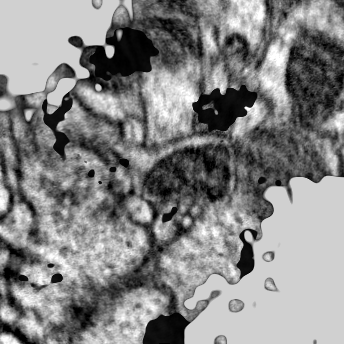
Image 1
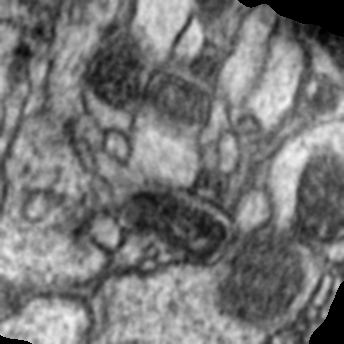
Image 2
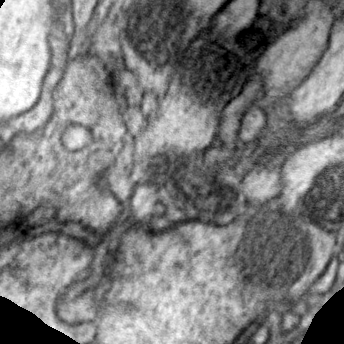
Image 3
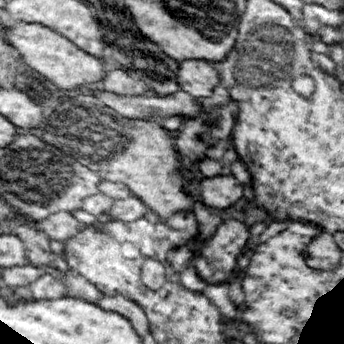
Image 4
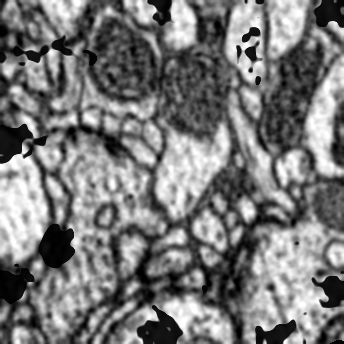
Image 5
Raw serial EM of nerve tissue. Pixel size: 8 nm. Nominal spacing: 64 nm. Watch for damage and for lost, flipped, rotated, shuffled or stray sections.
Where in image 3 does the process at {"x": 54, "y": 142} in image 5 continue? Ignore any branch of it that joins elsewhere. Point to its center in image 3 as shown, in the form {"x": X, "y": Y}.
{"x": 54, "y": 77}

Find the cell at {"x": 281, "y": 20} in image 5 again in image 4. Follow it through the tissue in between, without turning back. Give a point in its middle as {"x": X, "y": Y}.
{"x": 41, "y": 0}

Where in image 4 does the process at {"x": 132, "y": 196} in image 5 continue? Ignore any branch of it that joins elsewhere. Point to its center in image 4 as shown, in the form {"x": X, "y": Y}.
{"x": 188, "y": 330}

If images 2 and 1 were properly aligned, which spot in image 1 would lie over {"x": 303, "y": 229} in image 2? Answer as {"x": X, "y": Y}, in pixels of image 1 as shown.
{"x": 301, "y": 115}

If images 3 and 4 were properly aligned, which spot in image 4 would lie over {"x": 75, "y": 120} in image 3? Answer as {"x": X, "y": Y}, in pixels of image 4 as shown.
{"x": 137, "y": 275}

